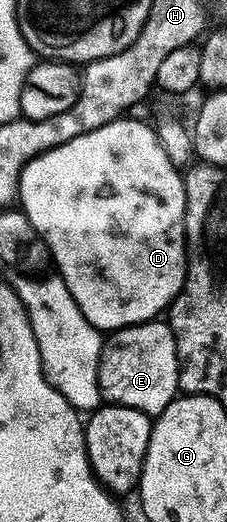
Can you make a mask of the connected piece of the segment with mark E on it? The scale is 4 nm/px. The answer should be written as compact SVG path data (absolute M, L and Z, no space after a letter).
M151 320L113 331L102 343L102 359L98 365L98 389L101 397L107 403L136 408L151 416L162 414L164 408L168 408L170 401L179 397L180 394L178 389L178 349L169 325L162 320Z

